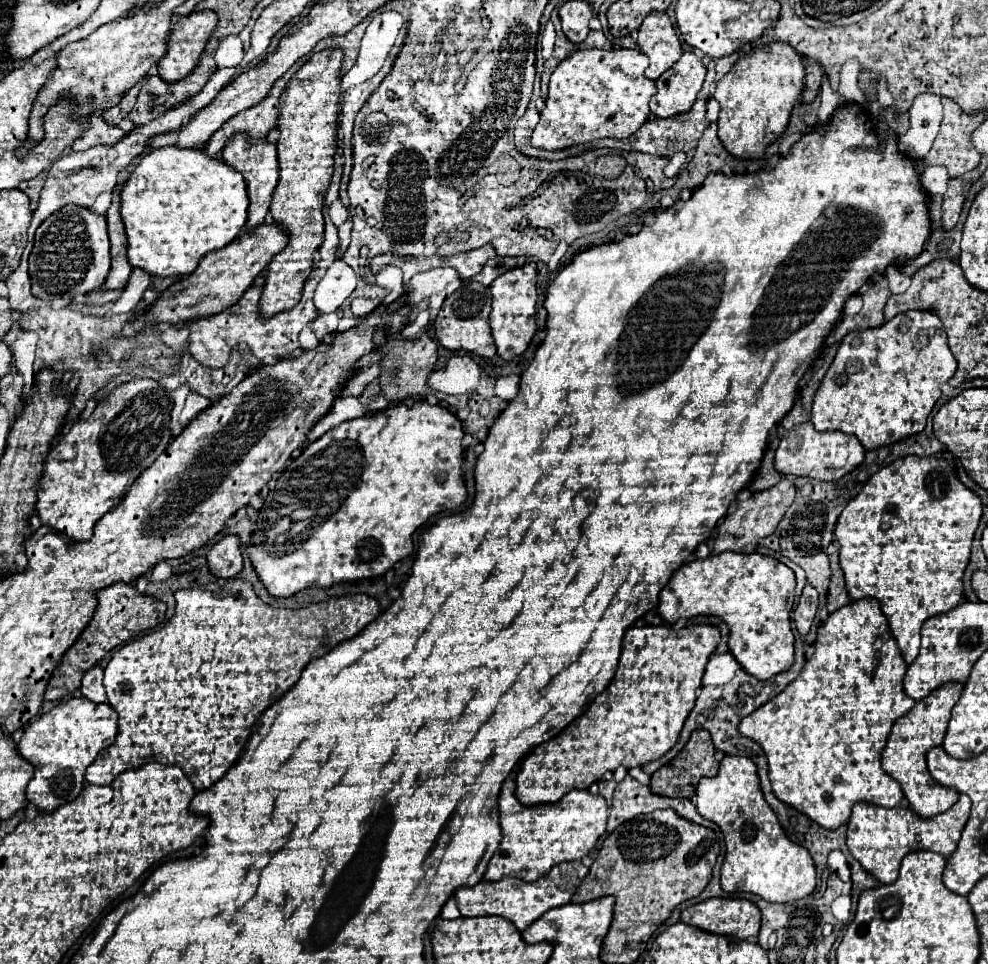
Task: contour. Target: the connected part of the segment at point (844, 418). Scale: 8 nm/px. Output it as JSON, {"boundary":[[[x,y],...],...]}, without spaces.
{"boundary":[[[930,311],[902,313],[882,327],[852,331],[844,337],[836,359],[814,397],[810,421],[816,431],[844,431],[856,435],[866,451],[892,445],[900,439],[920,433],[926,427],[926,419],[942,395],[940,385],[944,385],[954,371],[956,359],[948,349],[942,321]]]}

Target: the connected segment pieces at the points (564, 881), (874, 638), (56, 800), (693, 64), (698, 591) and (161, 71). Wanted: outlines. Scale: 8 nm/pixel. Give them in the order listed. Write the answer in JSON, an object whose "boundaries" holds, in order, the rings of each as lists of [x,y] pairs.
{"boundaries":[[[[572,861],[572,863],[562,863],[552,867],[546,875],[542,875],[534,883],[526,883],[516,877],[504,877],[500,881],[480,881],[474,887],[464,887],[456,891],[456,903],[460,909],[460,915],[464,917],[480,917],[480,915],[498,915],[514,923],[518,931],[524,931],[530,927],[540,915],[544,915],[548,909],[562,907],[564,903],[570,901],[582,879],[586,877],[588,869],[582,865],[582,861]]],[[[858,599],[858,601],[852,601],[848,603],[846,607],[834,611],[824,623],[822,627],[818,629],[818,639],[814,643],[814,655],[806,661],[802,673],[782,691],[778,693],[774,699],[770,699],[768,703],[764,703],[760,709],[756,709],[754,713],[750,713],[748,717],[742,719],[742,723],[738,725],[740,733],[750,737],[752,741],[756,741],[766,757],[768,757],[768,765],[770,765],[770,783],[772,783],[772,791],[774,795],[782,801],[782,803],[788,803],[790,807],[794,807],[796,811],[804,813],[806,817],[810,817],[814,823],[818,823],[820,827],[824,829],[838,829],[840,825],[844,825],[850,817],[850,811],[852,811],[852,805],[858,803],[858,801],[864,801],[864,803],[872,803],[872,805],[880,805],[880,807],[896,807],[904,793],[902,793],[902,787],[880,767],[880,755],[882,755],[882,749],[886,745],[886,737],[894,725],[894,721],[902,715],[906,715],[912,707],[914,707],[914,699],[908,697],[902,689],[902,679],[906,675],[906,661],[902,659],[900,655],[900,649],[896,645],[896,639],[892,637],[890,633],[890,627],[888,627],[888,621],[884,617],[884,613],[880,611],[880,603],[876,599]]],[[[86,697],[80,699],[66,699],[62,703],[58,703],[52,711],[44,713],[38,721],[30,723],[24,729],[24,735],[20,739],[20,743],[16,745],[16,751],[20,753],[20,757],[24,757],[30,765],[34,765],[34,777],[26,787],[26,797],[32,805],[36,805],[40,811],[54,811],[60,805],[66,805],[70,801],[74,801],[80,791],[84,789],[84,773],[88,769],[88,765],[96,759],[96,755],[102,749],[108,749],[118,733],[118,713],[108,705],[108,703],[92,703]]],[[[686,51],[680,61],[656,81],[658,93],[650,99],[650,111],[662,119],[690,111],[698,91],[702,89],[704,77],[706,67],[702,65],[700,57]]],[[[724,551],[684,563],[662,589],[658,613],[666,623],[696,615],[722,619],[730,631],[728,649],[742,669],[756,679],[768,679],[794,663],[794,635],[790,629],[794,587],[794,571],[774,557]]],[[[200,11],[178,17],[168,37],[168,51],[158,63],[158,75],[166,83],[176,83],[192,73],[208,43],[210,33],[216,29],[216,13]]]]}

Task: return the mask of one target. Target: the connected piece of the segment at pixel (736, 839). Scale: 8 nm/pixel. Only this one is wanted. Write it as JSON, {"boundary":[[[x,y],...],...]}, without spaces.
{"boundary":[[[726,755],[720,763],[720,771],[716,777],[700,779],[696,789],[696,807],[700,815],[714,821],[724,835],[724,891],[754,893],[772,903],[788,903],[808,897],[816,889],[818,875],[814,861],[808,849],[792,843],[784,835],[774,811],[762,797],[758,771],[752,759]]]}

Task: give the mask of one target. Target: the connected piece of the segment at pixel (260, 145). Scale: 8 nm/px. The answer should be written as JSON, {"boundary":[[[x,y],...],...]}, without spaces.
{"boundary":[[[236,133],[228,145],[222,151],[224,161],[238,169],[244,179],[248,181],[248,197],[250,197],[250,209],[248,209],[248,229],[258,227],[260,223],[266,221],[266,215],[270,211],[272,203],[272,193],[274,187],[278,185],[278,159],[276,159],[276,143],[270,143],[266,139],[252,139],[246,133]]]}

